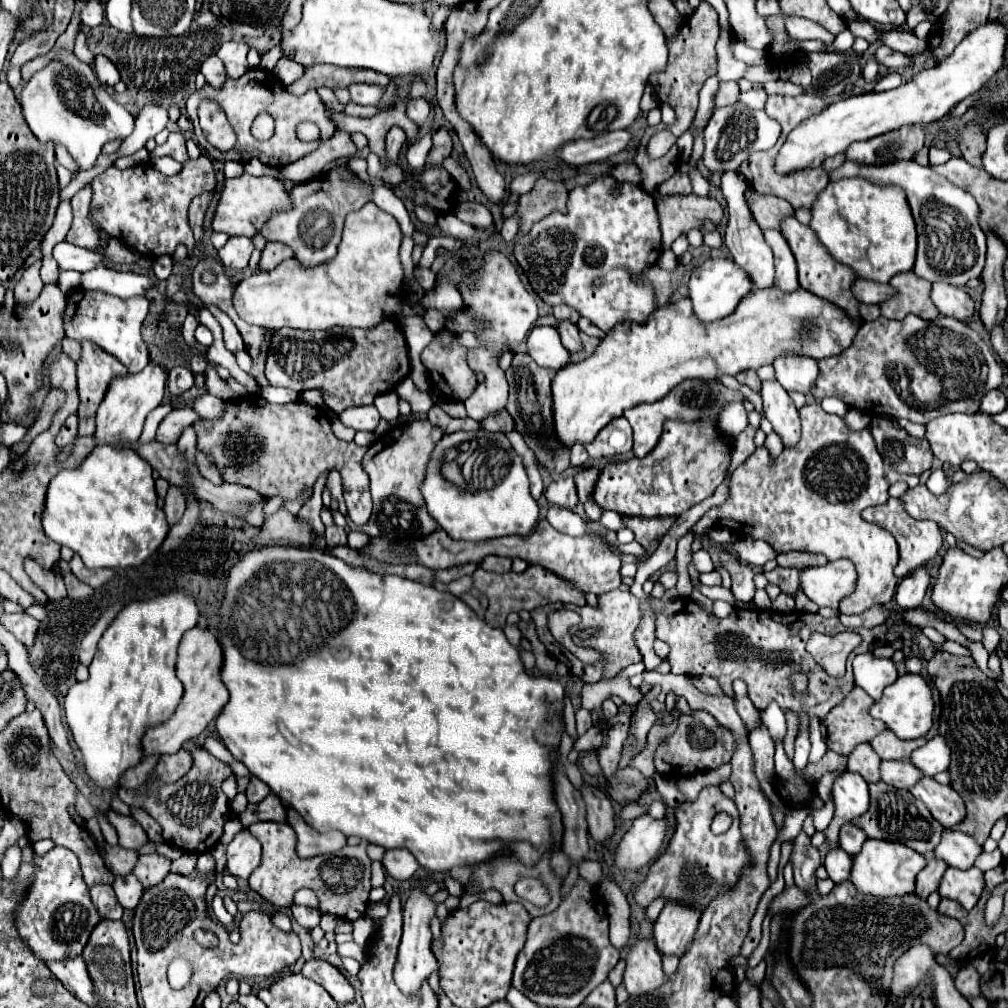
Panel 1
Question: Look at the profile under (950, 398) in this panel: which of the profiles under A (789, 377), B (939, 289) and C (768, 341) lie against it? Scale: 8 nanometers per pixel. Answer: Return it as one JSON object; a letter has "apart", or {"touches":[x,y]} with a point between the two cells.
{"A":{"touches":[818,377]},"B":{"touches":[954,318]},"C":{"touches":[844,349]}}

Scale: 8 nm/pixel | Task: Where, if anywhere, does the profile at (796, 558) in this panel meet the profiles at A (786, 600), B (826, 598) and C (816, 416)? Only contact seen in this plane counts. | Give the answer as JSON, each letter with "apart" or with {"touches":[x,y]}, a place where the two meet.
{"A":"apart","B":{"touches":[813,566]},"C":{"touches":[805,551]}}

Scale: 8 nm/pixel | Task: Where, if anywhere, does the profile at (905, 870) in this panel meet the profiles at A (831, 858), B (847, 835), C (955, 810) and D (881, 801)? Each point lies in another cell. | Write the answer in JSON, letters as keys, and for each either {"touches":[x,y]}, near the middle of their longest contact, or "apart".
{"A":{"touches":[851,867]},"B":{"touches":[861,847]},"C":"apart","D":{"touches":[900,843]}}

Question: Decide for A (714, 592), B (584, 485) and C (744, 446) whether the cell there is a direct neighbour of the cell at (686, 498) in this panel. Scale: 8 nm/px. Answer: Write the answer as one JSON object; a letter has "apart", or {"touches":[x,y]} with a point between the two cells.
{"A":"apart","B":{"touches":[594,485]},"C":{"touches":[730,459]}}

